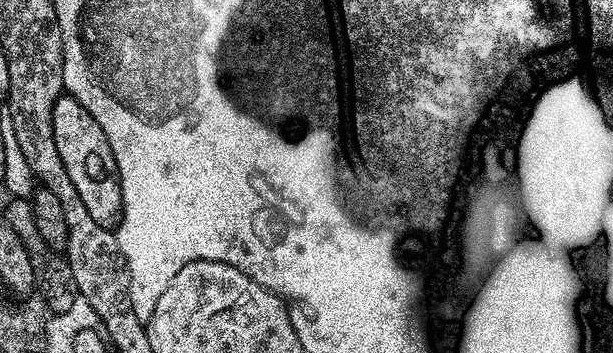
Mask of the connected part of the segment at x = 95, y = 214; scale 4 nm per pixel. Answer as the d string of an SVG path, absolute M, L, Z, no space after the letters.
M66 93L55 100L51 128L55 136L55 148L59 148L59 157L63 159L63 168L67 168L67 176L71 176L71 184L75 184L75 192L79 192L79 200L83 200L91 220L103 228L116 231L123 212L123 192L115 156L111 152L111 144L107 144L103 128L95 124L95 116L91 116L91 112L87 112L79 100Z

